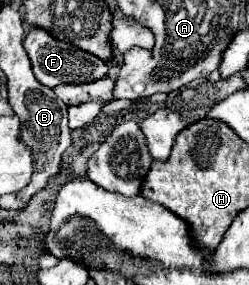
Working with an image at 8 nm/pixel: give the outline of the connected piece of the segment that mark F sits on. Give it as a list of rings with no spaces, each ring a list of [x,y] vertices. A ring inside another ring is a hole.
[[[33,28],[25,40],[23,40],[23,46],[31,58],[31,64],[33,64],[33,74],[35,78],[43,84],[43,86],[49,86],[49,88],[55,88],[59,84],[89,84],[89,82],[95,82],[95,80],[101,80],[101,78],[107,78],[107,72],[109,72],[109,64],[103,62],[101,58],[89,54],[89,52],[83,52],[79,48],[75,48],[73,44],[65,44],[65,42],[59,42],[55,40],[51,34],[47,34],[45,30],[37,30]]]

